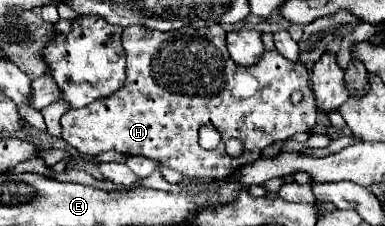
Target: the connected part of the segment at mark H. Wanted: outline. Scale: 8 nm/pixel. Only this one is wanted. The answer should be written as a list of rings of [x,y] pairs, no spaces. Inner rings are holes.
[[[144,26],[124,28],[122,46],[126,50],[126,84],[108,98],[100,98],[84,108],[68,110],[62,124],[62,138],[82,154],[98,156],[106,150],[118,150],[126,156],[144,156],[158,160],[160,164],[200,180],[220,180],[230,176],[236,168],[246,166],[260,158],[260,152],[274,144],[292,138],[298,132],[312,132],[316,126],[316,102],[312,98],[308,70],[304,64],[288,62],[278,50],[264,52],[260,62],[244,68],[232,62],[226,50],[226,32],[222,26],[210,28],[180,28],[174,32],[156,32]],[[292,92],[302,92],[302,102],[292,104]],[[202,124],[212,124],[222,140],[218,148],[204,150],[198,144],[198,130]],[[230,138],[240,138],[244,142],[242,158],[230,158],[224,150],[224,142]]]

